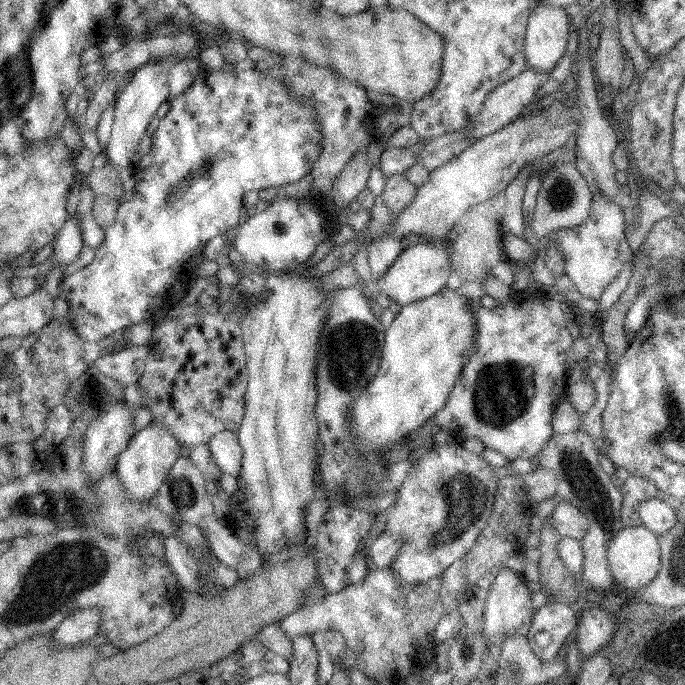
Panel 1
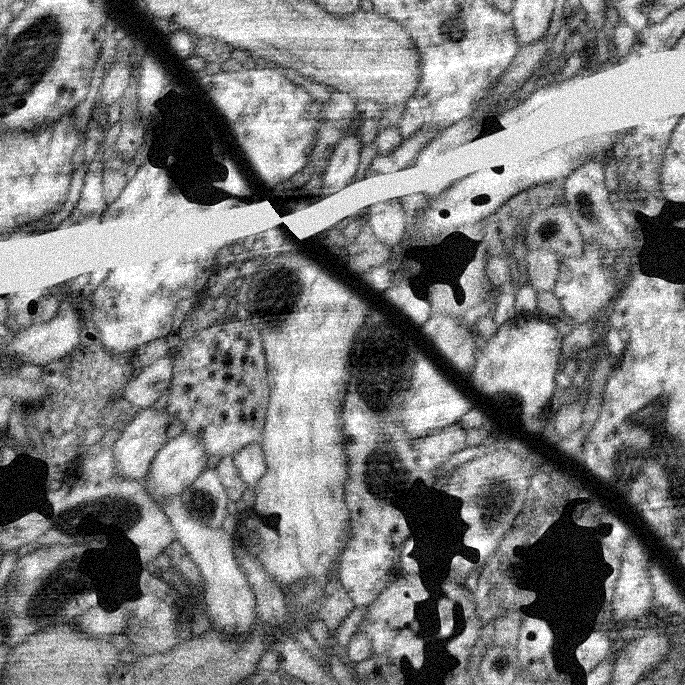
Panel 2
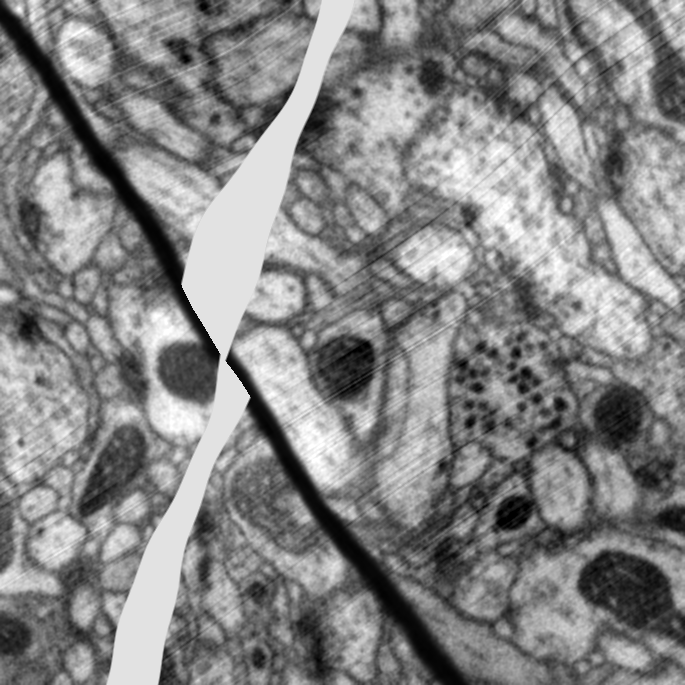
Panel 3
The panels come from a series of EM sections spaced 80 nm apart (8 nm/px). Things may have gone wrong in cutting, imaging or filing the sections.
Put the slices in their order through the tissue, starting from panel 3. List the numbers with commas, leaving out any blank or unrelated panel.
3, 1, 2

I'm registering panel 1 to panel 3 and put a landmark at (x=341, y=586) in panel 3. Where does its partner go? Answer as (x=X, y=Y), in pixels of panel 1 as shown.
(x=385, y=594)

